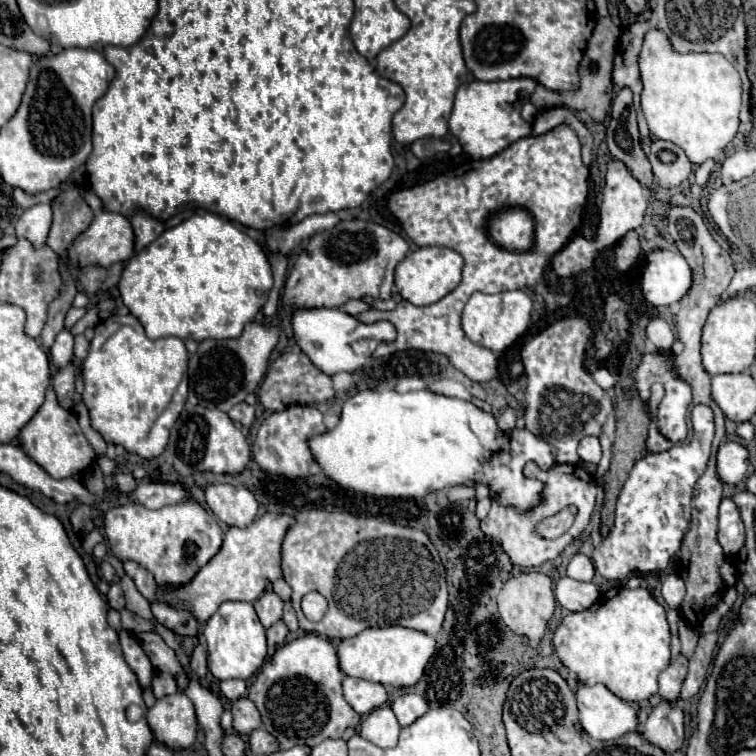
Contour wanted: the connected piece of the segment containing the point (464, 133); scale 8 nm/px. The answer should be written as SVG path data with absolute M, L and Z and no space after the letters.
M529 77L491 83L463 83L457 91L453 113L449 119L449 129L459 139L463 153L467 153L473 159L487 159L501 153L503 149L507 149L507 145L515 143L517 139L531 135L531 125L521 117L521 107L529 101L535 87L537 81Z

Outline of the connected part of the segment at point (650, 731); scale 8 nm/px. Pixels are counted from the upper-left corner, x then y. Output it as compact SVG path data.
M661 701L645 721L643 737L667 753L683 747L683 709L677 703Z

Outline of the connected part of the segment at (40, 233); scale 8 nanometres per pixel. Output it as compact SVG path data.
M35 205L27 211L23 211L19 221L15 223L15 233L17 233L17 237L31 241L31 245L35 249L39 249L47 241L49 227L51 227L51 207Z

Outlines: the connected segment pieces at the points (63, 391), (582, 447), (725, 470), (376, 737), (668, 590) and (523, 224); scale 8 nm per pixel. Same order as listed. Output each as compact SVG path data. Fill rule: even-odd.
M73 361L53 375L51 385L57 393L57 399L59 399L61 407L73 409L73 395L75 395L75 367L73 367Z
M583 437L581 443L579 443L579 457L581 457L585 463L597 465L599 459L601 459L599 439L597 439L597 437Z
M729 441L719 447L717 453L717 475L721 481L735 485L747 475L747 449L741 443Z
M383 705L363 719L359 733L377 747L395 747L399 729L401 727L397 723L395 713L391 711L389 705Z
M675 573L667 575L665 581L663 581L663 599L667 601L667 605L671 609L679 609L683 597L685 597L685 583L683 583L683 579L679 575L675 575Z
M523 207L495 211L487 223L489 237L503 249L529 251L534 244L534 220Z

